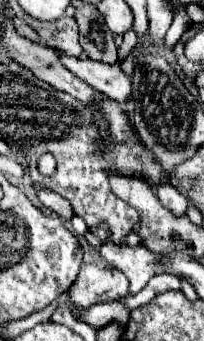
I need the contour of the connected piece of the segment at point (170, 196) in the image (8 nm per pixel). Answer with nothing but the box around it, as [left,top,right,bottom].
[156,183,188,215]

